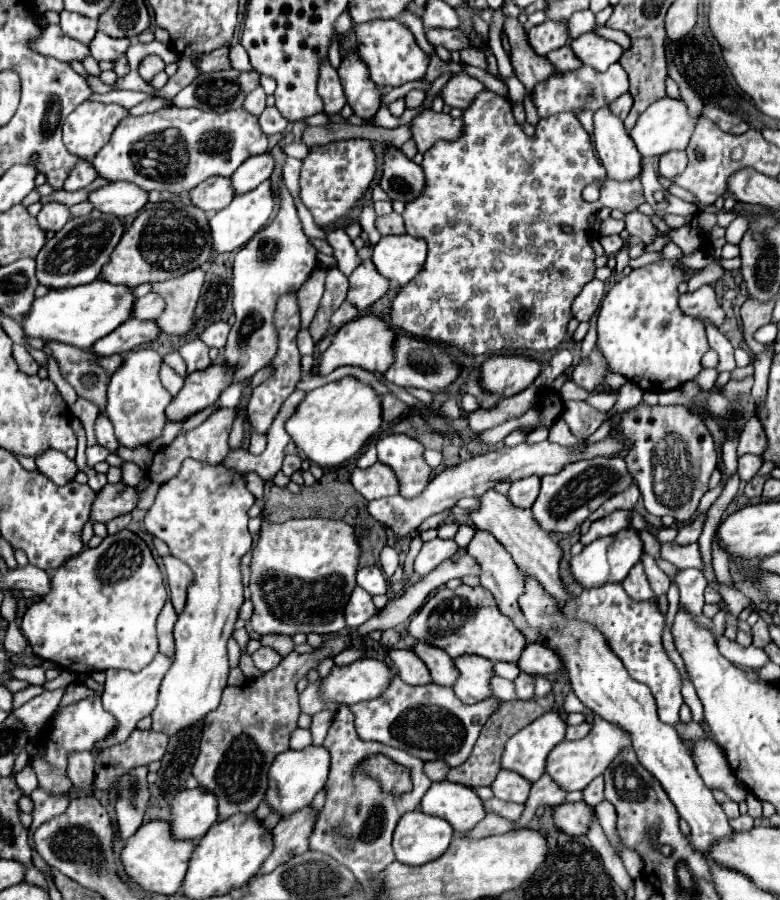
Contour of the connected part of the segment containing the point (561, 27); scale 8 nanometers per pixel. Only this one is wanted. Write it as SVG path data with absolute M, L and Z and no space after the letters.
M546 20L538 26L528 28L528 40L538 54L548 54L556 48L566 46L568 38L570 38L568 28L566 28L566 24L560 24L560 22Z

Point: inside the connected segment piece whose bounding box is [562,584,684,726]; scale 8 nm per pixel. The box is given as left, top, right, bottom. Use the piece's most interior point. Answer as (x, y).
(633, 631)

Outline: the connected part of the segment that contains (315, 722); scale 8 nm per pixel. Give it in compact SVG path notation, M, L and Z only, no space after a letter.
M324 710L324 712L318 712L318 714L312 716L310 734L312 734L312 744L314 746L320 746L324 742L324 734L328 732L332 720L334 720L334 712L330 712L330 710Z

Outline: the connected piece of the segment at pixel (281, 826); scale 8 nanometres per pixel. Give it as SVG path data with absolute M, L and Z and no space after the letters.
M310 806L294 812L288 818L282 818L274 830L272 830L272 854L266 858L264 866L258 870L256 876L262 876L264 872L272 872L276 866L288 862L292 856L300 856L308 850L308 836L312 832L312 826L316 822L318 810L312 810Z

